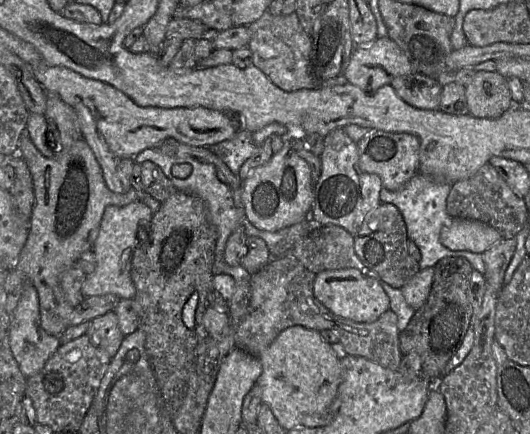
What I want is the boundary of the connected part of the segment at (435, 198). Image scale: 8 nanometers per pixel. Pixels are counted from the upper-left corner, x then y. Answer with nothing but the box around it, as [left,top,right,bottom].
[380,174,485,275]

